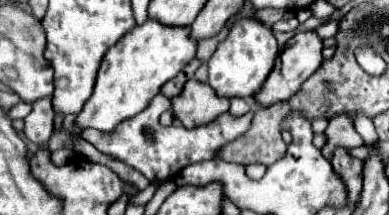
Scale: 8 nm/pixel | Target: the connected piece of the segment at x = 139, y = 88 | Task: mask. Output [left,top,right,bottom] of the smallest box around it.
[76,19,196,133]

